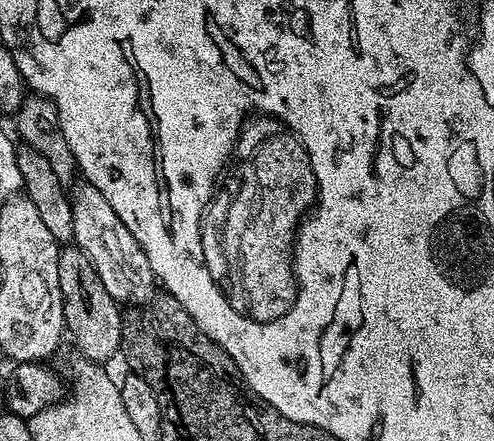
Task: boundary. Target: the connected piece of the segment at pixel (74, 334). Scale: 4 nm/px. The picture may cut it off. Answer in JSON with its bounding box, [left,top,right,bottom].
[59,246,124,362]

